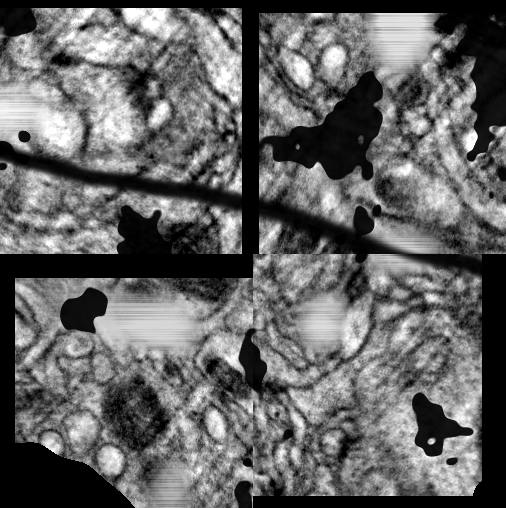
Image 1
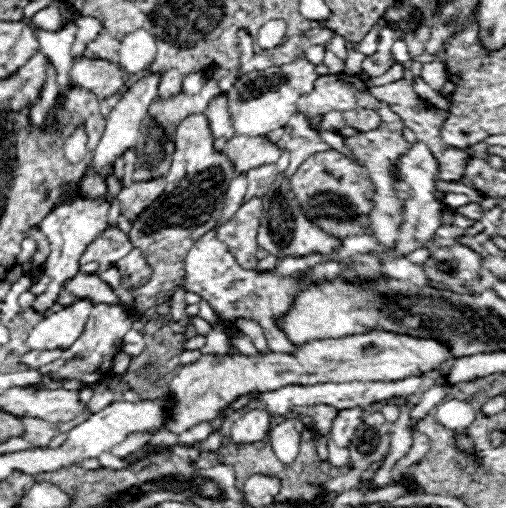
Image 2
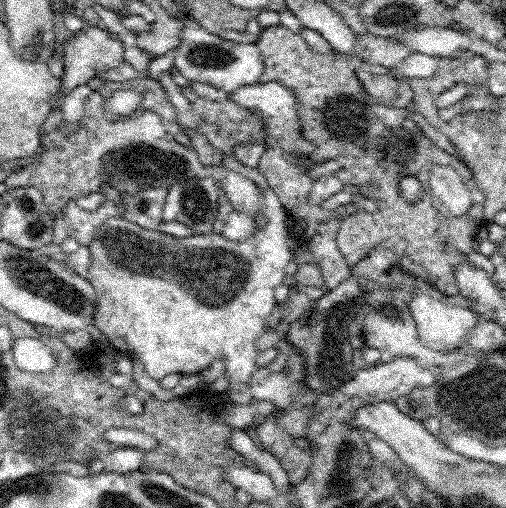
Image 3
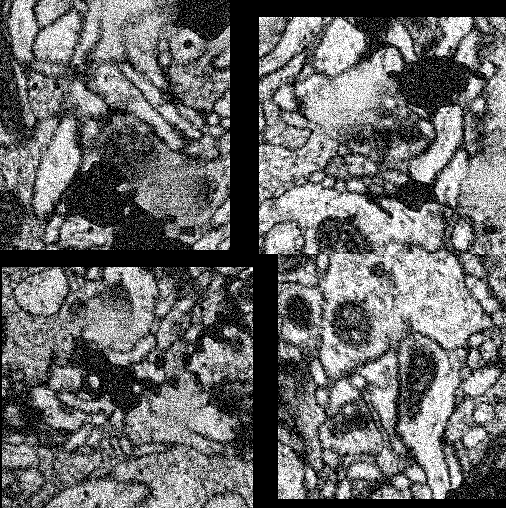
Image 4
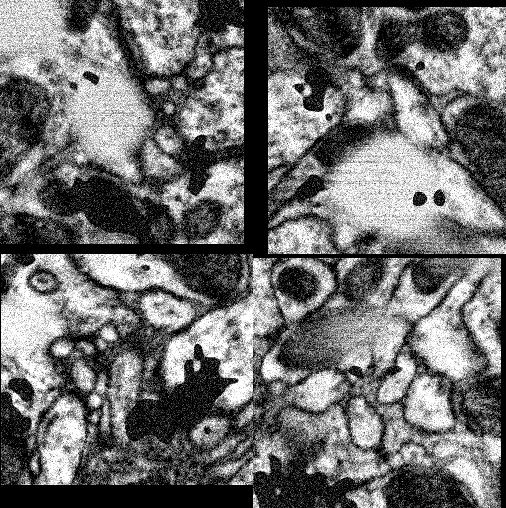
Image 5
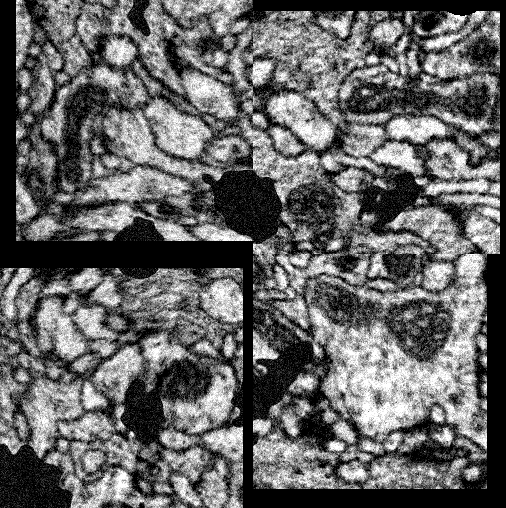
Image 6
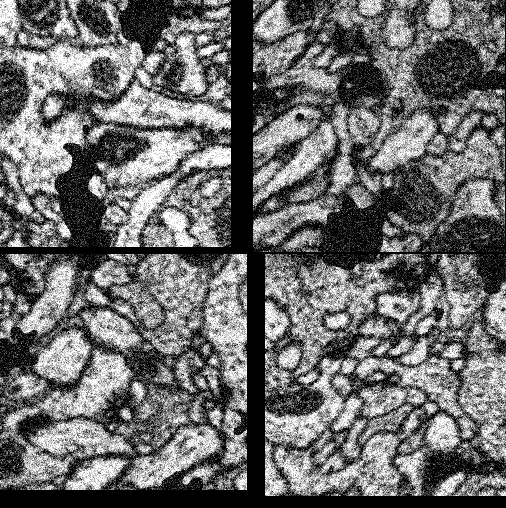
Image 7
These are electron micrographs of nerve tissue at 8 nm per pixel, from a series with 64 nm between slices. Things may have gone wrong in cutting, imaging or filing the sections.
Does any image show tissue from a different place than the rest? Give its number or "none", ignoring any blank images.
5

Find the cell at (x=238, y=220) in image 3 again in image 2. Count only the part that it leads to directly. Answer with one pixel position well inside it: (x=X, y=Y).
(x=239, y=233)

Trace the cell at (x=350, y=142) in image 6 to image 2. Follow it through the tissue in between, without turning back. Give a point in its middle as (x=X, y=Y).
(x=103, y=79)

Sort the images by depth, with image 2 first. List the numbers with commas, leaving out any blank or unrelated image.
2, 1, 7, 4, 6, 3

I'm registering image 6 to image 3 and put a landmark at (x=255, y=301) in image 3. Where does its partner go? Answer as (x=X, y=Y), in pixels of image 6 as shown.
(x=457, y=350)

